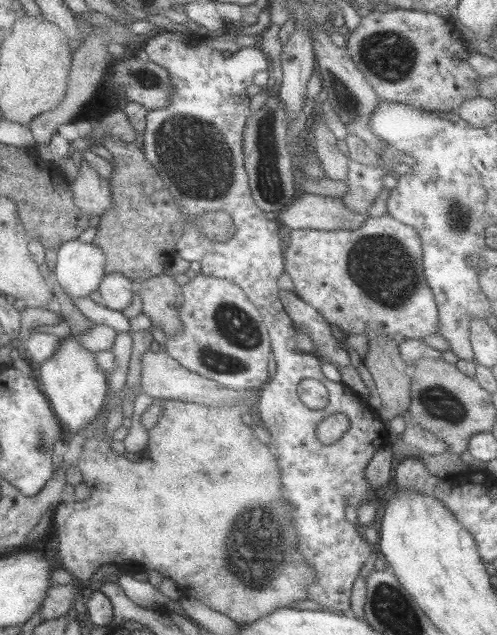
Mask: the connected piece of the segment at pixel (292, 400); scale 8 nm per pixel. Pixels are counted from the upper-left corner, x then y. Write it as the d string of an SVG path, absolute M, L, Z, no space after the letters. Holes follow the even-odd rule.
M163 30L146 41L144 49L151 62L164 67L167 70L168 75L170 75L170 83L172 83L172 87L174 87L172 94L168 97L168 104L163 109L154 109L147 112L145 135L142 134L139 140L140 147L146 155L147 161L149 161L149 163L154 166L154 169L158 171L159 177L164 181L164 184L171 192L171 195L175 198L180 210L182 213L185 213L185 216L199 217L202 219L201 215L203 215L205 212L223 210L232 217L235 227L233 237L229 241L219 244L217 241L210 241L208 237L204 237L204 235L199 233L204 230L202 219L198 226L190 228L188 233L185 233L182 235L182 237L180 237L176 247L176 250L178 251L178 258L182 258L188 262L197 261L197 263L201 263L201 274L205 276L217 277L219 279L227 279L234 285L237 285L237 287L240 289L243 289L245 295L247 295L247 297L249 297L249 299L256 305L255 307L257 307L257 311L259 311L263 319L263 323L265 323L265 326L267 327L268 334L270 335L272 355L273 359L275 359L277 368L273 381L271 381L271 383L265 384L263 386L262 392L260 393L260 404L258 405L260 409L260 416L258 417L258 420L262 425L264 425L264 427L267 427L267 431L273 435L273 441L275 441L275 445L270 446L273 447L273 451L277 451L276 455L277 459L279 460L279 469L281 469L281 481L283 481L283 497L285 497L289 503L293 503L293 507L295 507L295 527L297 527L297 531L299 531L299 551L301 551L301 553L303 553L303 557L307 559L309 567L316 571L316 581L308 585L308 598L316 601L318 604L328 607L329 609L349 613L351 588L353 587L353 582L355 581L355 578L359 576L361 568L364 566L365 561L369 559L369 555L371 555L372 551L371 545L367 542L367 540L364 539L362 533L358 532L356 527L345 518L345 506L348 504L345 497L349 495L351 497L361 498L366 494L366 489L371 488L371 485L365 479L365 468L367 467L367 464L370 462L370 459L373 457L373 455L375 455L375 452L381 446L391 442L389 440L387 428L385 428L385 421L380 419L378 412L369 407L369 405L366 403L366 400L359 397L359 395L357 395L353 389L348 387L343 382L335 383L333 381L329 381L329 379L326 379L326 377L323 375L323 372L321 372L322 359L315 353L309 354L298 349L298 341L296 340L297 333L295 333L296 328L294 327L291 317L289 317L289 315L285 312L282 301L279 298L279 293L282 290L279 289L277 285L277 278L287 271L284 259L283 243L280 237L282 226L277 220L267 219L265 216L266 211L263 211L263 209L261 209L255 203L251 188L249 187L248 175L244 166L244 151L242 146L243 130L246 126L246 119L249 119L252 115L254 115L254 112L249 108L250 97L246 95L247 87L253 83L253 77L255 77L255 73L257 73L257 71L271 70L271 60L269 60L269 58L267 58L267 56L265 56L265 54L263 54L263 52L261 52L261 50L256 46L243 46L239 49L239 51L237 51L237 53L232 53L229 57L223 57L221 52L219 52L216 48L213 48L211 45L208 45L206 42L191 41L191 39L188 39L188 37L181 37L181 35L177 35L177 32L167 30ZM303 379L317 379L318 381L321 381L323 385L325 385L325 388L328 390L327 406L325 406L323 409L311 409L310 407L305 406L303 402L299 400L297 389L299 383ZM335 413L344 413L348 417L348 420L350 420L350 425L348 426L347 431L345 431L345 433L343 433L343 435L337 441L333 442L332 444L325 445L318 439L316 431L318 425L320 425L320 423L324 421L326 417L334 415Z

